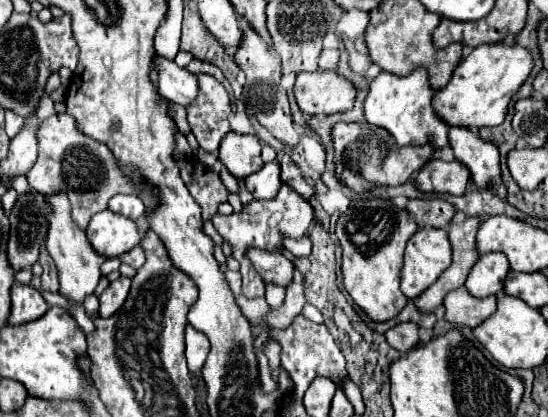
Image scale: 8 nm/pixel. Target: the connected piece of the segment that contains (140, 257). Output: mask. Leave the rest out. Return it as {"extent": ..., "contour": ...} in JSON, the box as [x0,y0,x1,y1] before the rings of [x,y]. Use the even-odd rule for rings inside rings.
{"extent":[120,245,144,267],"contour":[[[136,245],[130,253],[124,253],[122,257],[120,257],[120,261],[122,263],[128,263],[128,265],[132,265],[132,267],[142,267],[144,265],[144,249],[140,247],[140,245]]]}

